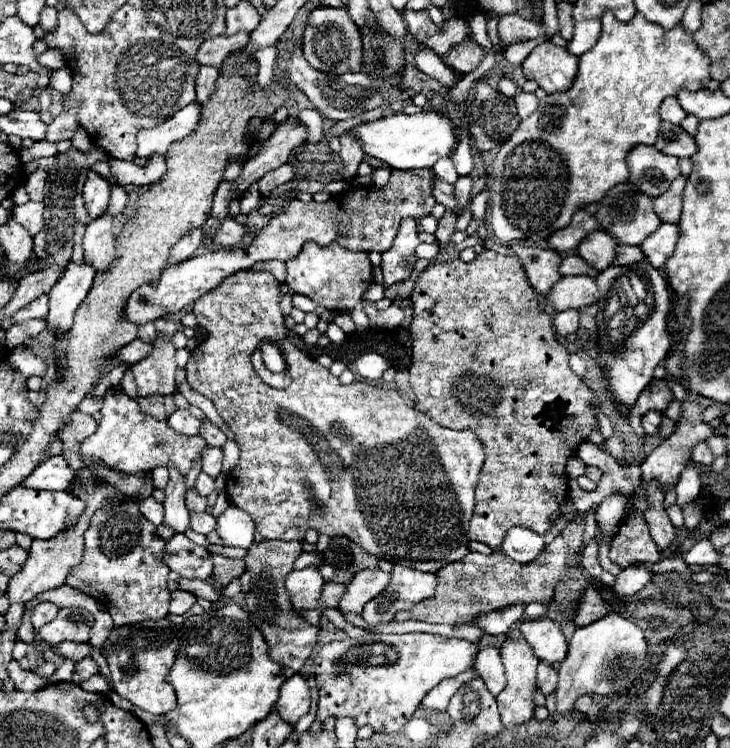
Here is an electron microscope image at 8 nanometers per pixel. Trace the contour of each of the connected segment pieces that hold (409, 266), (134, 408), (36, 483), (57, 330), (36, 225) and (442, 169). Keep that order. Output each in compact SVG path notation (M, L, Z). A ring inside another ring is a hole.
M407 217L401 221L401 227L397 231L397 237L393 241L393 247L385 251L381 269L383 269L383 287L389 287L399 281L407 281L415 269L417 255L415 247L419 245L417 237L417 223L415 219Z
M107 391L101 413L103 413L103 419L101 419L97 431L91 437L87 437L81 445L81 455L83 455L85 463L101 459L105 465L109 465L117 471L141 473L141 471L151 471L159 465L167 467L171 461L179 467L179 471L183 475L187 475L193 459L197 455L201 455L207 445L201 435L193 435L193 437L181 435L181 433L173 431L165 421L157 421L153 417L139 413L139 405L133 399L129 399L123 391L117 395Z
M63 455L49 457L43 461L25 481L25 487L33 489L49 489L49 491L69 491L73 487L77 473L69 467Z
M69 261L63 277L49 291L49 319L47 327L53 335L61 335L73 323L73 313L91 289L95 269L87 261Z
M29 201L11 211L11 217L21 223L31 235L37 235L43 229L43 203Z
M441 159L441 163L433 165L433 171L435 171L435 175L439 179L443 179L447 183L455 183L457 177L459 177L457 171L455 171L455 167L453 167L453 163L451 163L451 159Z

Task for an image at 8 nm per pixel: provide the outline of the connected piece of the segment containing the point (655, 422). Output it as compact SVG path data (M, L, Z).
M647 411L645 415L643 415L643 419L641 419L641 425L643 425L643 429L645 429L645 433L647 435L655 435L657 433L657 427L659 427L659 423L661 423L661 413L659 411Z

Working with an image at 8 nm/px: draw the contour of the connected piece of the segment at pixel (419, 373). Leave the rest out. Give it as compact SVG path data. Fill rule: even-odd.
M483 251L471 263L465 263L461 259L433 263L433 265L425 267L421 271L421 275L417 277L413 293L411 293L411 301L413 301L413 321L411 321L409 333L411 333L411 341L413 341L413 349L411 349L413 357L411 357L411 369L409 369L409 373L411 373L409 383L415 391L415 409L419 413L425 413L435 423L439 423L447 429L471 429L485 445L485 463L479 473L479 483L475 487L475 511L473 511L473 517L469 523L467 537L471 541L481 541L481 543L489 545L493 551L499 551L503 537L511 527L519 525L519 527L527 527L527 529L535 531L537 535L545 535L555 525L555 521L551 519L553 513L561 513L561 507L567 501L569 477L565 475L565 463L569 457L573 457L577 453L577 447L597 427L597 419L593 417L589 403L599 403L599 401L595 399L591 389L583 383L583 379L579 375L575 375L573 369L569 367L569 349L557 341L555 331L553 331L553 319L543 311L537 293L533 291L533 287L529 285L527 277L525 277L521 261L515 255L501 255L497 251Z

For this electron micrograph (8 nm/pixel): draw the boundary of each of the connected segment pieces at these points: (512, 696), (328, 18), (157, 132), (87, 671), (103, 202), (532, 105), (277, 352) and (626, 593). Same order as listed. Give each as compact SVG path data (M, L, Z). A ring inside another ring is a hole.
M513 629L507 639L501 645L501 661L505 665L505 673L507 673L507 687L497 695L497 705L499 705L499 713L501 713L501 721L503 725L509 729L517 723L529 721L533 717L533 691L537 687L535 679L537 679L537 665L539 659L535 657L531 645L525 641L525 637L521 635L519 629Z
M315 7L307 19L305 35L303 35L303 53L309 65L317 71L325 73L349 73L349 71L361 71L361 35L357 31L357 25L351 21L349 13L345 9L335 7Z
M191 103L177 111L171 119L165 119L157 127L141 129L137 133L137 155L140 158L153 157L153 155L167 155L167 147L173 141L179 141L193 133L199 121L199 105Z
M85 657L85 659L81 659L81 661L75 663L75 673L77 673L81 679L89 679L91 675L99 673L99 667L97 667L97 663L95 663L93 659Z
M89 171L89 177L83 187L83 201L91 219L97 219L107 211L109 195L111 195L111 185L107 183L107 179L97 175L95 171Z
M519 93L515 97L515 103L517 103L517 115L521 119L527 119L539 105L539 99L535 93Z
M265 341L261 345L261 355L263 355L263 363L265 367L271 371L271 373L283 373L287 369L287 363L285 363L285 355L281 351L281 347L277 343L271 343L271 341Z
M629 565L617 575L617 583L611 587L617 597L631 597L651 581L651 569L645 565Z

